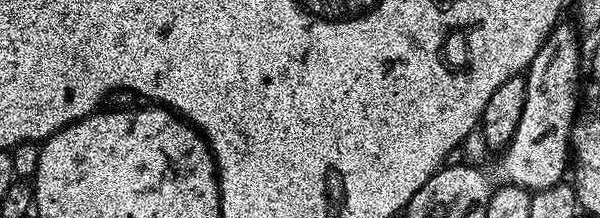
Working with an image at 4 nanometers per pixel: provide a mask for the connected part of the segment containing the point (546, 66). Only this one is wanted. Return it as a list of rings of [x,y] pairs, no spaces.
[[[567,21],[557,23],[548,35],[547,41],[538,49],[534,61],[526,72],[526,105],[522,105],[522,118],[514,137],[503,148],[500,160],[496,163],[496,175],[504,185],[526,187],[535,193],[550,189],[565,178],[564,170],[570,167],[570,144],[572,142],[572,125],[576,121],[578,108],[582,103],[582,87],[576,84],[580,79],[580,47],[576,44],[577,28]]]

